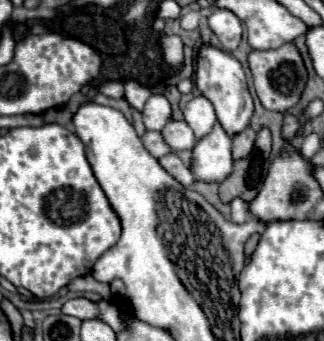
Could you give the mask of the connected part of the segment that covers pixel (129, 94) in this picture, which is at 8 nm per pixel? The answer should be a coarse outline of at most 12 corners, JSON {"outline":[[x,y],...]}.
{"outline":[[126,82],[124,98],[132,108],[142,112],[150,90],[136,84]]}

